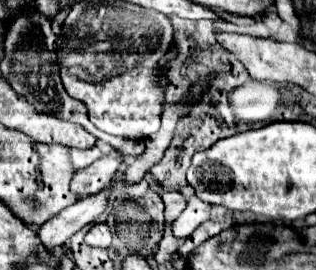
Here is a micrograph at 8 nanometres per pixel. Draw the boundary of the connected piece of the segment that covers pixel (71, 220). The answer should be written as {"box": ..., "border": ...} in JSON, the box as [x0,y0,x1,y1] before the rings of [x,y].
{"box":[38,191,110,251],"border":[[[100,191],[96,195],[82,197],[80,201],[76,201],[74,205],[66,207],[56,217],[52,217],[50,221],[46,221],[40,227],[38,237],[42,239],[42,243],[50,251],[54,251],[56,247],[64,245],[66,239],[70,239],[82,227],[86,227],[88,223],[94,223],[102,215],[102,211],[106,209],[108,199],[110,199],[108,191]]]}

